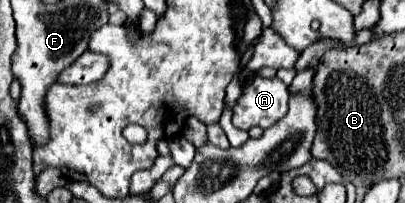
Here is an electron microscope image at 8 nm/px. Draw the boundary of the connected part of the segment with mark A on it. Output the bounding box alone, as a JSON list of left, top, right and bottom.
[234,77,288,127]

